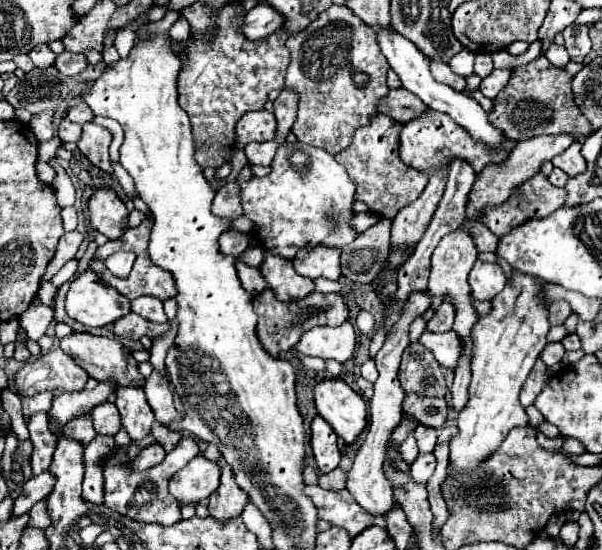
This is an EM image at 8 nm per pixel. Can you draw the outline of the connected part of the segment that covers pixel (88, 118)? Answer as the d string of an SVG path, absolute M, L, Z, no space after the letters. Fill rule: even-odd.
M84 102L76 104L76 106L74 106L74 108L70 108L70 112L68 112L68 120L70 120L70 122L76 122L76 124L92 122L92 118L94 118L94 114L92 114L90 106L86 106Z

